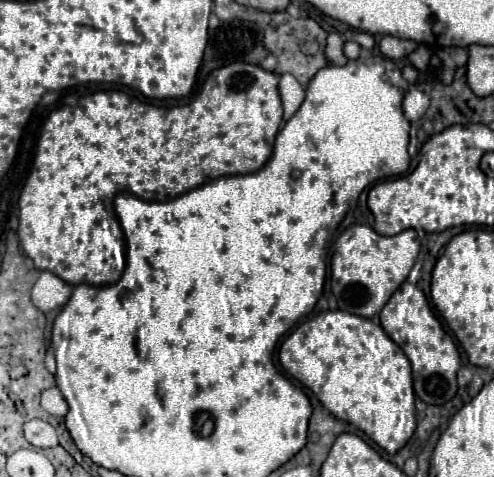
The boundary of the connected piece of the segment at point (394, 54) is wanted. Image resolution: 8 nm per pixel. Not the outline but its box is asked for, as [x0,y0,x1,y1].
[380,36,418,60]

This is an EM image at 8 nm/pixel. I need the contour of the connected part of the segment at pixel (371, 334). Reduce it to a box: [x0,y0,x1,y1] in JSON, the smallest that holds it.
[278,312,416,454]

